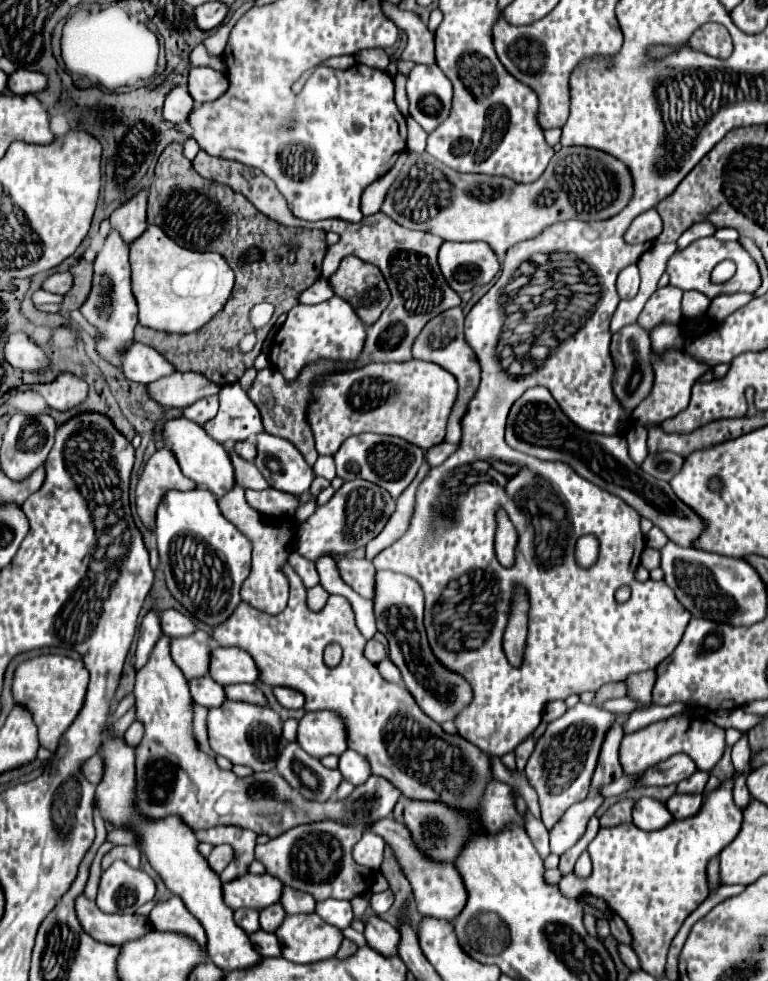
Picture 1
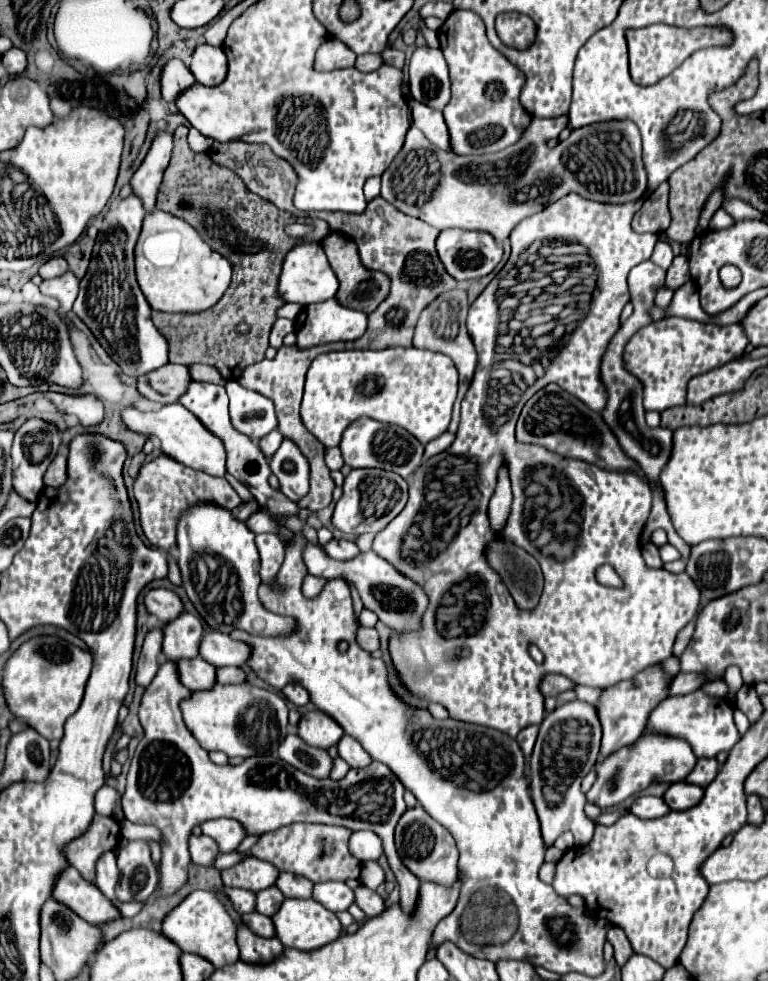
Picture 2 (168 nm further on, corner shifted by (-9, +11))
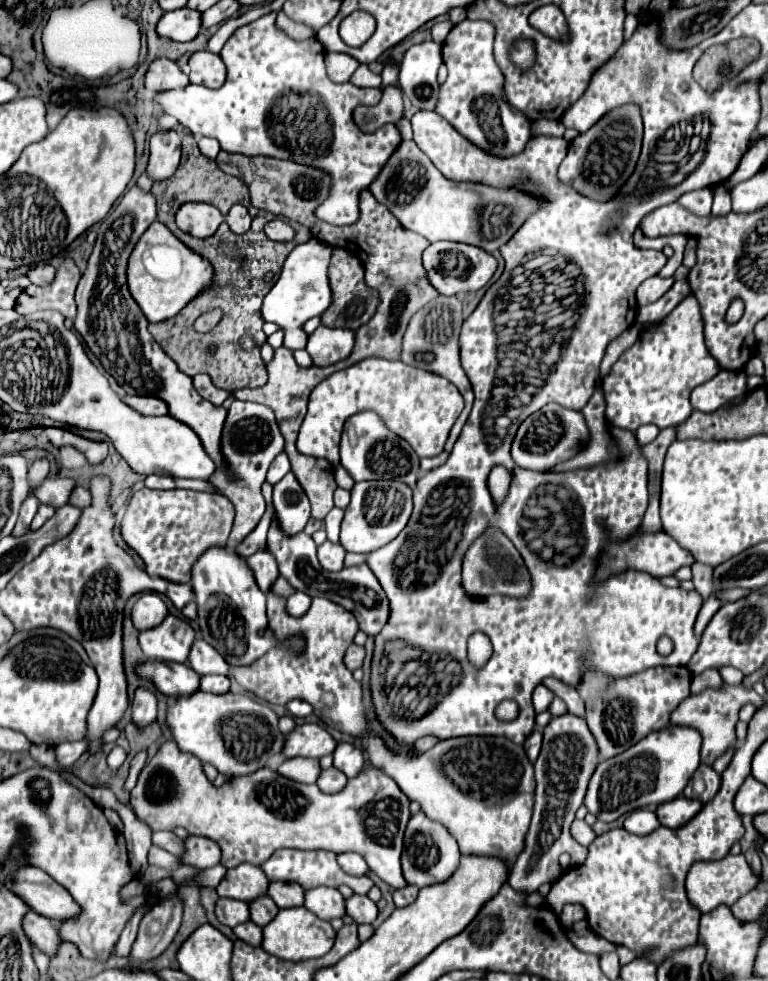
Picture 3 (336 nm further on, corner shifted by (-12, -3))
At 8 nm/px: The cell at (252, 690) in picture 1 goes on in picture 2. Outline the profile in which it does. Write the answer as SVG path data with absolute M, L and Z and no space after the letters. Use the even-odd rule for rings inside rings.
M235 666L217 668L217 684L241 684L241 682L245 682L245 674L241 668Z

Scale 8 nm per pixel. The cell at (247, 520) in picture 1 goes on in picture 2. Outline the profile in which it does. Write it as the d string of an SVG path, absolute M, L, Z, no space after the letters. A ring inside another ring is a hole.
M259 534L255 536L255 544L261 554L261 570L259 570L261 580L273 582L283 564L283 556L285 556L283 542L275 534Z

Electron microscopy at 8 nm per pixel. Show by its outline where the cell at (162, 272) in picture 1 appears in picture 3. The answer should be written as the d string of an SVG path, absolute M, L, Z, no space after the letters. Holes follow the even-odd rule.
M158 220L152 222L152 226L142 234L132 258L128 260L128 286L148 322L164 322L174 318L212 284L214 266L208 258L200 258L198 252L190 250Z

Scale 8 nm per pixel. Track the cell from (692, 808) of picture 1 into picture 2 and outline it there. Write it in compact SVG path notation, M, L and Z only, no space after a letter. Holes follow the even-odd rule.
M675 782L669 786L669 790L663 794L663 800L671 810L687 810L699 804L703 798L703 788L689 784L689 782Z

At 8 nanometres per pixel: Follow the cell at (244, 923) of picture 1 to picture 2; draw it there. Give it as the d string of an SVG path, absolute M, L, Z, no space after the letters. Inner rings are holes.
M227 886L223 888L223 892L227 894L235 912L247 914L247 912L255 910L255 892L249 892L249 890L243 890L243 888L227 888Z

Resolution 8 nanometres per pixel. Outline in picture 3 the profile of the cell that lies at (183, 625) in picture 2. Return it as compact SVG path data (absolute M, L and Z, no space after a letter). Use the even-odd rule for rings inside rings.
M170 614L160 626L140 632L138 640L146 658L154 662L188 664L188 654L196 640L196 632L190 622Z

